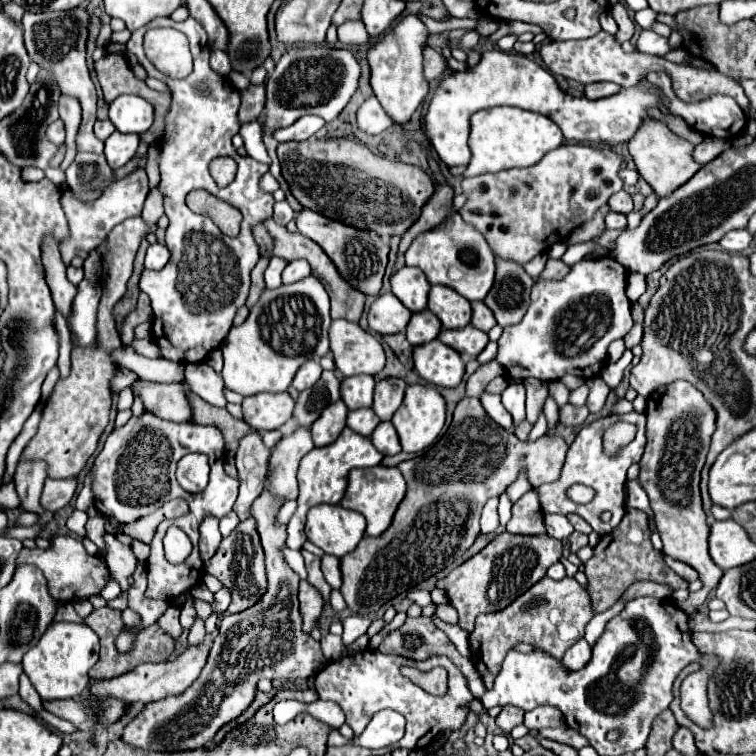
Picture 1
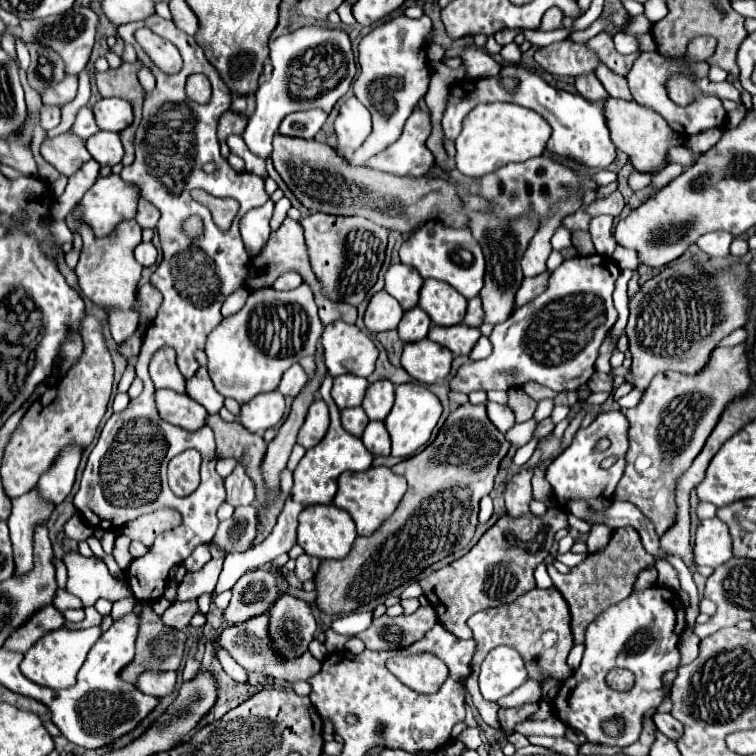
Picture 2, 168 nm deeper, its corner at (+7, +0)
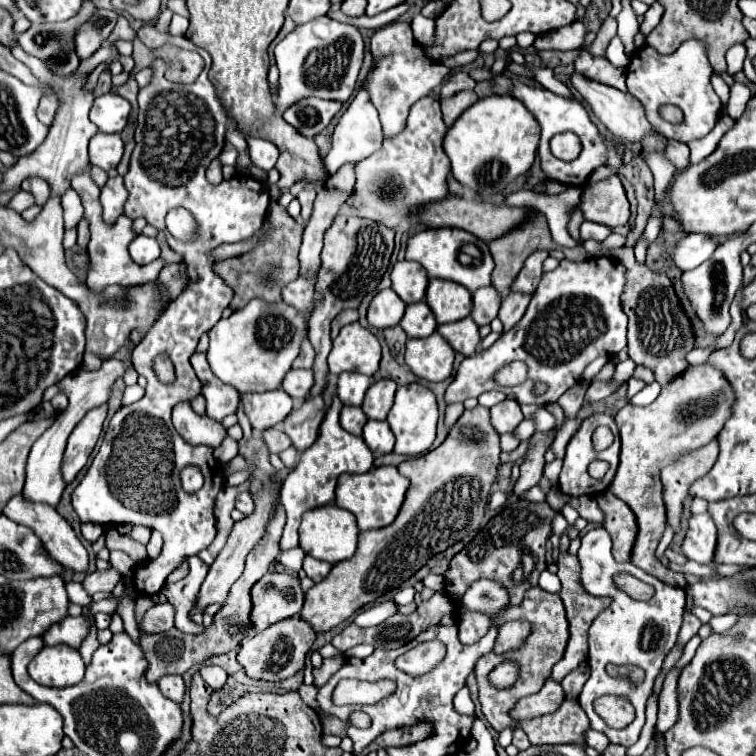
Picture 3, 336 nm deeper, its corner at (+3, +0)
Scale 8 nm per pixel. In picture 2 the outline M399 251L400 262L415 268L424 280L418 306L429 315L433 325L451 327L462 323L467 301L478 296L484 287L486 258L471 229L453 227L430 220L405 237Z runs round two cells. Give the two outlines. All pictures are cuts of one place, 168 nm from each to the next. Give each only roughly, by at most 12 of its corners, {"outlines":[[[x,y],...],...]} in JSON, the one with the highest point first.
{"outlines":[[[430,220],[407,235],[400,262],[468,300],[486,258],[468,226]],[[429,278],[418,306],[433,325],[462,323],[467,301],[448,283]]]}

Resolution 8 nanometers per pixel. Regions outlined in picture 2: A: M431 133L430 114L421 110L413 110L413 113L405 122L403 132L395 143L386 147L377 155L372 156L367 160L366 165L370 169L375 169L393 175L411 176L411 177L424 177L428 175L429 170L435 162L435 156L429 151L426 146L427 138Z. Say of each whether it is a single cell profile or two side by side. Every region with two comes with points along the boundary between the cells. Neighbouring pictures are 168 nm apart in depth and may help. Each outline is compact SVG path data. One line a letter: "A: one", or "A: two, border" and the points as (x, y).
A: one

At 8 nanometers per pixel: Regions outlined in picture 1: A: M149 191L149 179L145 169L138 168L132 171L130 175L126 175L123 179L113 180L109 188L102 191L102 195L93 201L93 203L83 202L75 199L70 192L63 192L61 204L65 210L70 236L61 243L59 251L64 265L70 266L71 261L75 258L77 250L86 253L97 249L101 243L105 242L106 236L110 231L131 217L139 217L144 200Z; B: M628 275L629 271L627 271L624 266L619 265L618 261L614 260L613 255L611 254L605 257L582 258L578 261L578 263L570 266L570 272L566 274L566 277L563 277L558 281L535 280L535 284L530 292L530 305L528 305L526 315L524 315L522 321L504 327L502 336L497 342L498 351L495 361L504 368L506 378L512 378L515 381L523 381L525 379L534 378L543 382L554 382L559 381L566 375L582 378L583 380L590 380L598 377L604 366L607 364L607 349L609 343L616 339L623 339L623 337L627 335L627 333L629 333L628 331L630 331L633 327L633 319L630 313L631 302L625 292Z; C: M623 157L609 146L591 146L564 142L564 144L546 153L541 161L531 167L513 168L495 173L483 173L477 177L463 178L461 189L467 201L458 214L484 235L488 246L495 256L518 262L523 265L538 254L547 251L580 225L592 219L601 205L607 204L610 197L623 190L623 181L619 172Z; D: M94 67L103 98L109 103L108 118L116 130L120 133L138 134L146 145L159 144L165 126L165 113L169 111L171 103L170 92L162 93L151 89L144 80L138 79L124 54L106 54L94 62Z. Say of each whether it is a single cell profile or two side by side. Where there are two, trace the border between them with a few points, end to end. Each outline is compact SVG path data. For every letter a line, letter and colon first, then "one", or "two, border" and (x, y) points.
A: one
B: one
C: one
D: two, border (109, 104), (125, 93), (144, 98), (153, 108), (153, 120), (142, 135)

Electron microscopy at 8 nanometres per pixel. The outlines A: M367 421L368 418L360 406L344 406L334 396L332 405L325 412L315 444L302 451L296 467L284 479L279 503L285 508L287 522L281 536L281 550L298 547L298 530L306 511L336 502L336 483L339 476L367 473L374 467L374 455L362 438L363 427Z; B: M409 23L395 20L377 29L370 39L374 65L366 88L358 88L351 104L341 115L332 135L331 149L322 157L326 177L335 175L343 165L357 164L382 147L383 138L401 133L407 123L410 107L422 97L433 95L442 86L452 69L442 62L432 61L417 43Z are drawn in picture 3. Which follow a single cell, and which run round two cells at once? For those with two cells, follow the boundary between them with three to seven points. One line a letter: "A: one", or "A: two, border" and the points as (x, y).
A: two, border (343, 405), (339, 411), (339, 423), (349, 432), (361, 436)
B: two, border (366, 88), (370, 101), (376, 109), (381, 132), (384, 137)

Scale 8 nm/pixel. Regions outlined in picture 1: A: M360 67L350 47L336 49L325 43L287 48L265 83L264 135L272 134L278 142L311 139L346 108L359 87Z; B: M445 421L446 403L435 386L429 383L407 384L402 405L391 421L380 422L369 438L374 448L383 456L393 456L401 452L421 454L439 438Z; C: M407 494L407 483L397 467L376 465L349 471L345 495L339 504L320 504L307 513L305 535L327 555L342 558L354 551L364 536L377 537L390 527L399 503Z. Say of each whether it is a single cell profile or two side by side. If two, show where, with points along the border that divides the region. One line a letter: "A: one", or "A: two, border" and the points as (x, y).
A: two, border (327, 121), (316, 114), (306, 114), (300, 116), (288, 126), (278, 128), (270, 133)
B: two, border (391, 421), (396, 431), (401, 451)
C: two, border (339, 504), (357, 511), (363, 516), (365, 535)

